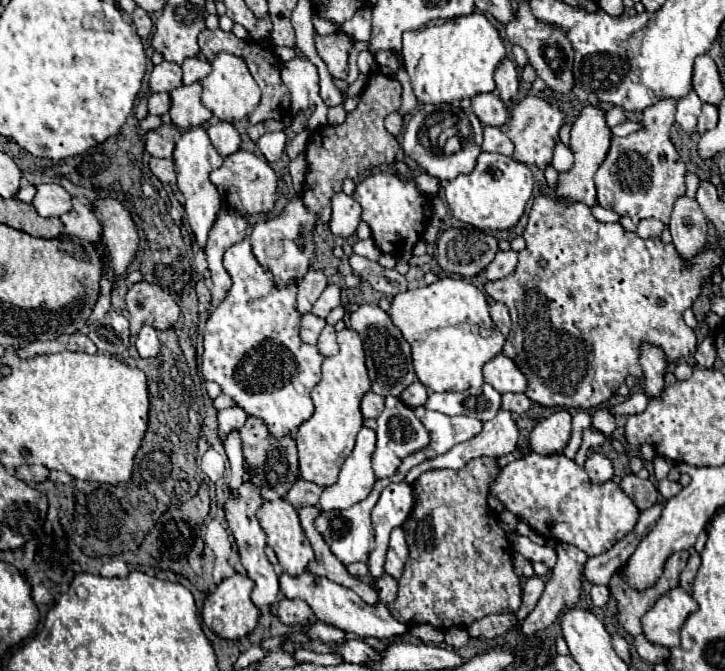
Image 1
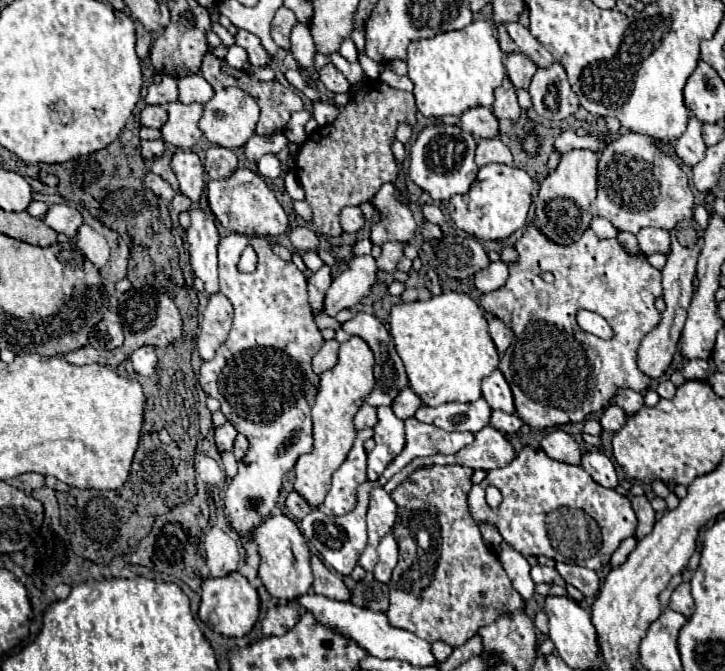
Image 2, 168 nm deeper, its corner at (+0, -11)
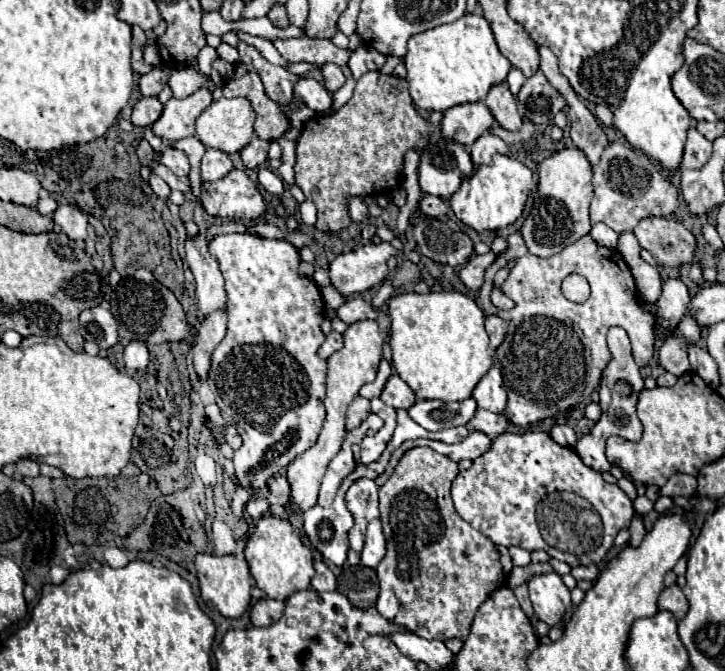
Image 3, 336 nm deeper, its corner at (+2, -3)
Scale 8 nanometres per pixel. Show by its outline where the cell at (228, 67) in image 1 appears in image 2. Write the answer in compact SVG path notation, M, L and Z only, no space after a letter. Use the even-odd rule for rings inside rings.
M228 87L228 89L216 91L216 95L204 105L204 115L198 123L198 127L202 129L204 137L212 145L236 149L236 147L244 147L246 141L254 135L254 129L256 129L256 123L258 123L258 113L260 113L260 109L250 95L246 95L238 87Z

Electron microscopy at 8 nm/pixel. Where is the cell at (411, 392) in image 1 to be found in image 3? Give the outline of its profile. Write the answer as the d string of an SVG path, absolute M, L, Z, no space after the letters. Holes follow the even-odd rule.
M394 373L394 375L388 379L388 383L386 383L380 399L382 399L386 405L394 407L394 409L410 409L412 403L416 401L416 395L414 395L414 391L412 391L402 379Z

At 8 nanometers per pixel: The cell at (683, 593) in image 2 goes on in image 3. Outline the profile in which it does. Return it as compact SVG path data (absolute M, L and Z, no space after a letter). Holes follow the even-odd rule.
M678 583L666 587L658 597L658 609L668 609L676 615L676 619L682 619L688 613L688 599Z

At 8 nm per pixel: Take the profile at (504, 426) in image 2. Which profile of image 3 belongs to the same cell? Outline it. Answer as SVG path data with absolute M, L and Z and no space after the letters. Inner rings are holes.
M478 409L476 415L472 417L470 425L476 431L484 431L486 435L492 435L492 439L494 439L494 437L498 437L500 433L504 433L508 429L510 421L504 413L492 413L488 409Z

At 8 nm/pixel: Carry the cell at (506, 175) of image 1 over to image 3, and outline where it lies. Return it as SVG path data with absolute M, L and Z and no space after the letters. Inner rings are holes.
M496 153L490 165L476 167L474 173L468 175L468 179L464 179L460 191L456 191L450 197L450 207L464 225L476 231L496 231L508 227L522 215L530 189L532 189L530 169L508 155Z

